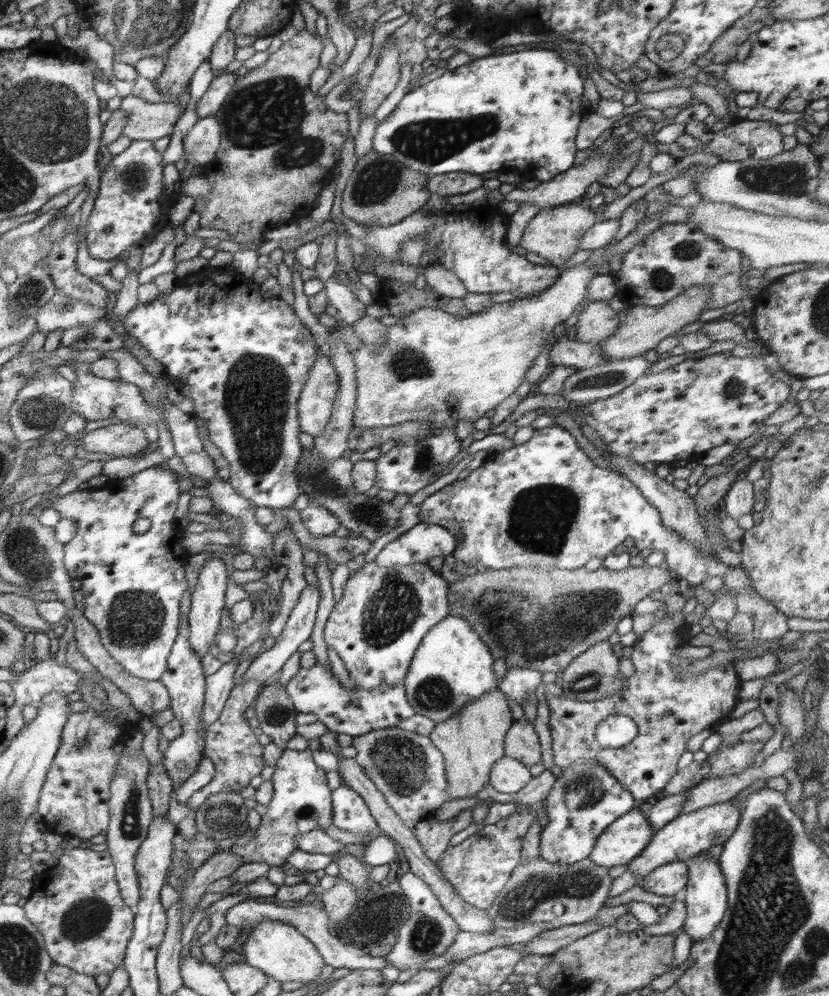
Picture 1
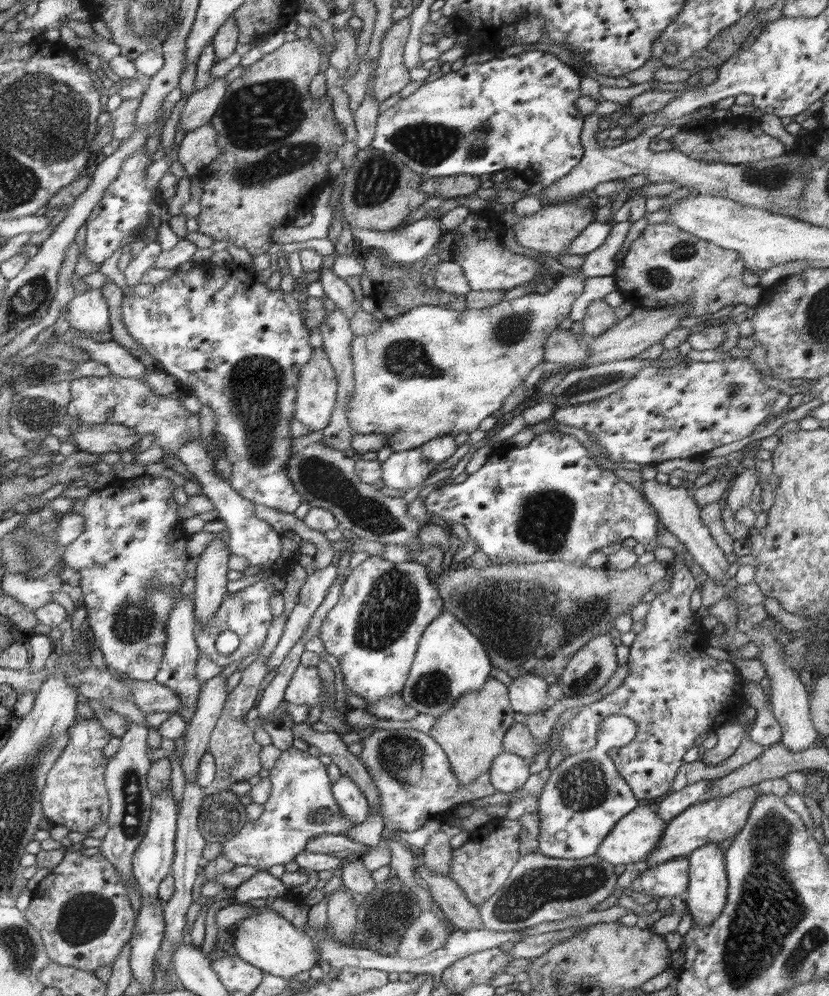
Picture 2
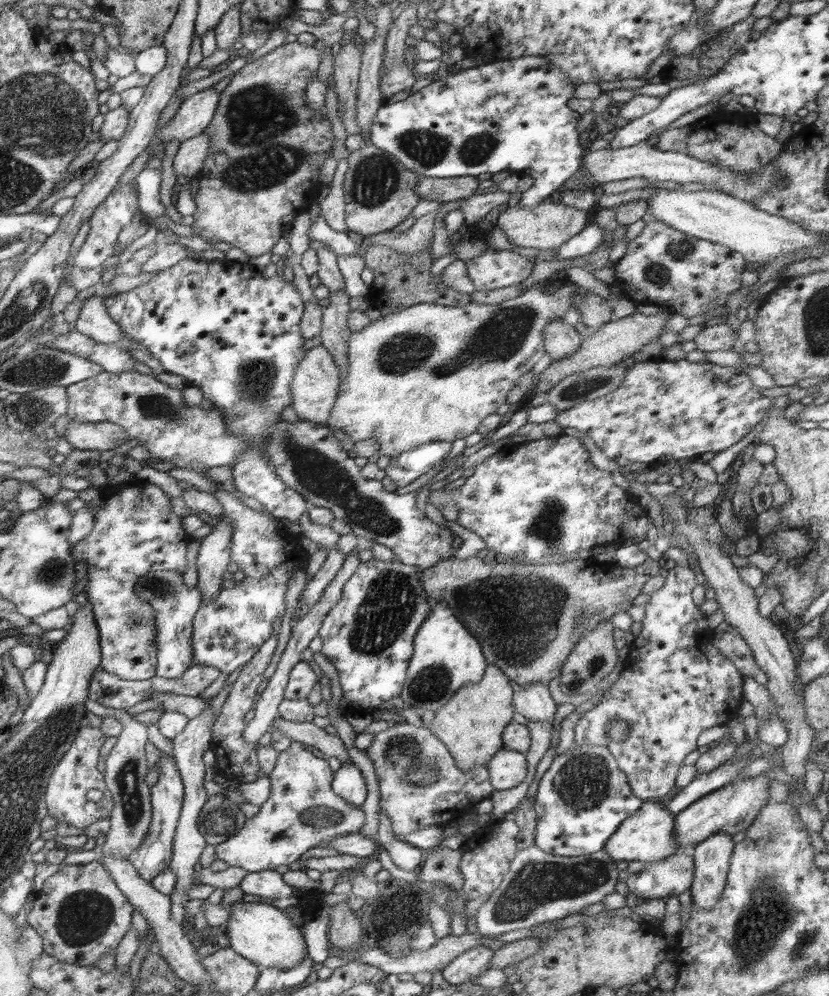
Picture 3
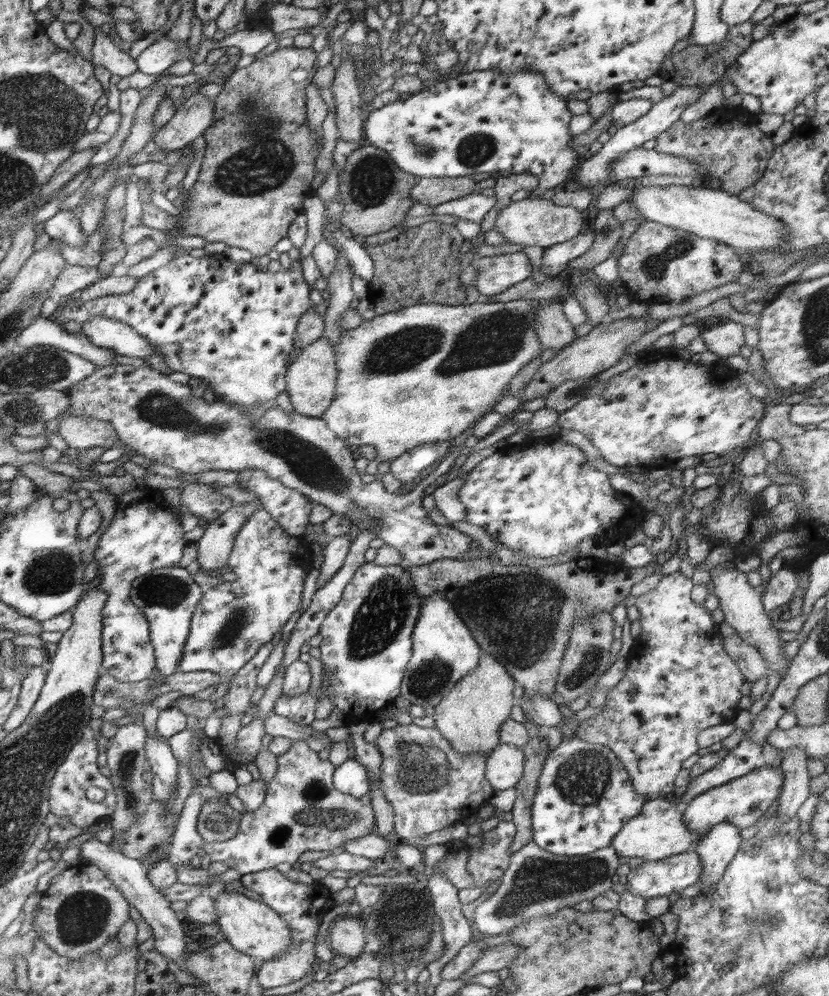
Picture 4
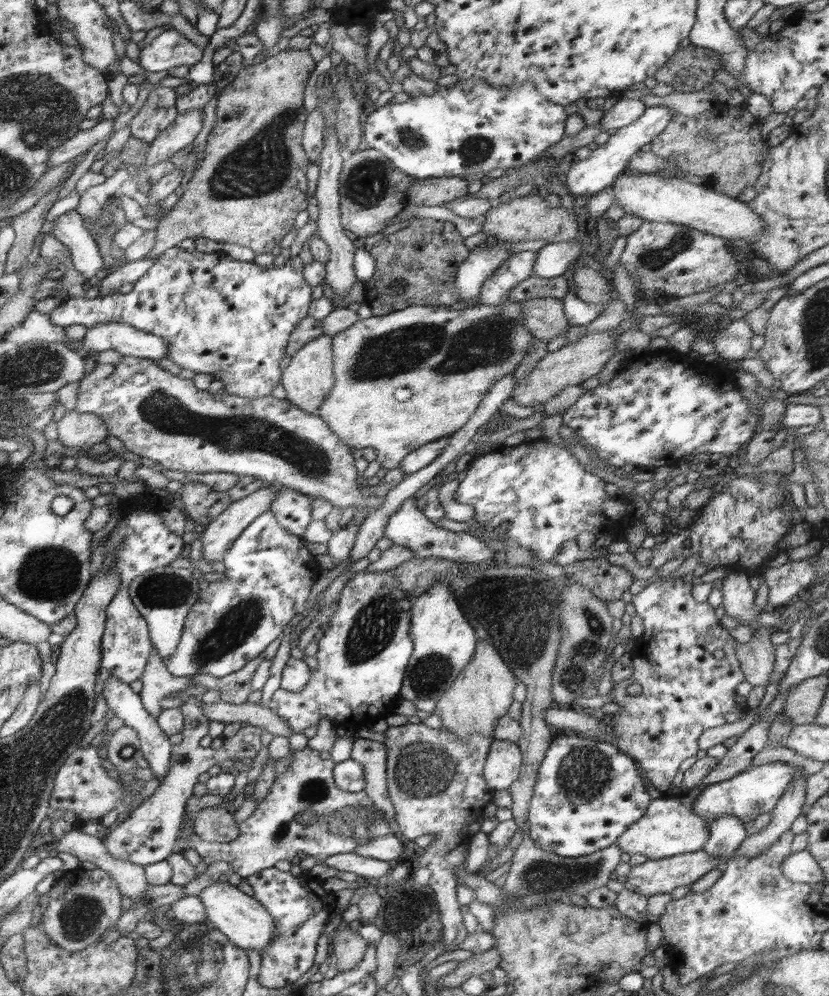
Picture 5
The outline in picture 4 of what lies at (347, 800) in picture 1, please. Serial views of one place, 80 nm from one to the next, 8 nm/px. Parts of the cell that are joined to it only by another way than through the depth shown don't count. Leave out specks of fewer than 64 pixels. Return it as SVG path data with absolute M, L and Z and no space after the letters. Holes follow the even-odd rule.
M349 758L343 764L335 767L333 784L339 792L360 799L370 792L367 768L356 758Z

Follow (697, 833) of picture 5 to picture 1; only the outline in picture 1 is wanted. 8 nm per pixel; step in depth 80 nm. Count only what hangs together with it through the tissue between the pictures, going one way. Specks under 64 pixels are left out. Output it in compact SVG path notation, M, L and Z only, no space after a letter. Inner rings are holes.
M637 805L632 811L620 816L596 839L596 846L588 859L592 863L611 869L628 865L652 842L654 828L646 819L645 806Z

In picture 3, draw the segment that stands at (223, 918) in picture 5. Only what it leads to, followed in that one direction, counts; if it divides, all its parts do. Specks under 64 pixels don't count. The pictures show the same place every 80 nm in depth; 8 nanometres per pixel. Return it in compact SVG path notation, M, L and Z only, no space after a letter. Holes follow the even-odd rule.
M243 900L228 907L232 912L226 923L227 935L230 938L230 947L240 956L255 961L262 968L279 970L292 970L293 966L300 964L308 956L304 935L300 934L300 930L294 926L286 912L274 905Z

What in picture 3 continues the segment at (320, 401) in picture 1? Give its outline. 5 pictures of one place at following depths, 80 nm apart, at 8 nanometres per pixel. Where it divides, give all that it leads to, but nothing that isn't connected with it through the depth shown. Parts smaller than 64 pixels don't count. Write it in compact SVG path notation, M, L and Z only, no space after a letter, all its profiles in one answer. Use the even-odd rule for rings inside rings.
M322 346L310 348L304 353L304 359L298 362L294 375L292 375L291 392L292 408L296 411L298 418L306 422L326 426L328 417L334 408L339 392L340 374L332 355Z

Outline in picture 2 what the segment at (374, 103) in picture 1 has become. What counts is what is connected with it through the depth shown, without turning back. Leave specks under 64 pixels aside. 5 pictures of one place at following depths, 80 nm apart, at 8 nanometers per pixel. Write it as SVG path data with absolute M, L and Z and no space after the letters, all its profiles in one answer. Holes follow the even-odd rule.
M408 16L397 21L381 40L375 75L369 90L376 103L383 103L392 94L399 94L411 81L408 68L403 63L404 46L412 29L411 21Z

